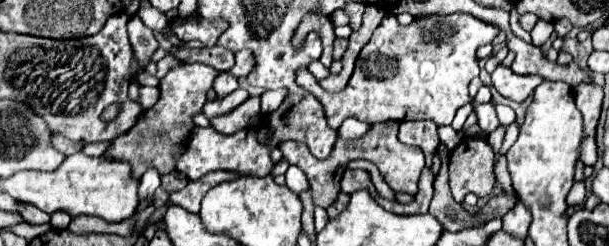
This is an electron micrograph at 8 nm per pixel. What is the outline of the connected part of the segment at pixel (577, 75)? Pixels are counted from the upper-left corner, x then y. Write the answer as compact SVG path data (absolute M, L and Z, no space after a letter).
M509 31L505 43L507 43L509 51L515 53L515 61L513 61L511 69L519 75L533 73L533 75L541 75L543 79L551 79L551 81L567 81L571 87L575 87L581 81L589 81L587 73L583 69L579 69L575 63L571 63L567 67L557 65L557 63L549 63L539 47L525 43L513 31Z

